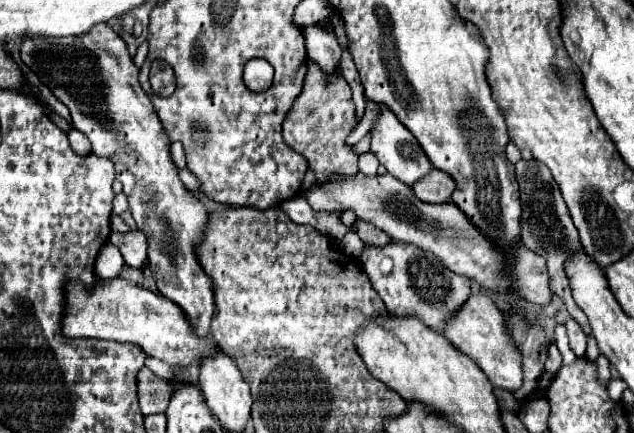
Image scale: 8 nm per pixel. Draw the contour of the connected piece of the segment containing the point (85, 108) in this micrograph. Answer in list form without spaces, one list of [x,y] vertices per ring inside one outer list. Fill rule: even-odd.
[[[99,23],[91,27],[89,33],[79,37],[27,37],[21,43],[21,59],[39,75],[39,79],[53,91],[53,95],[69,107],[73,127],[89,137],[93,153],[115,163],[115,177],[123,185],[123,193],[127,195],[137,229],[147,237],[149,269],[155,277],[159,293],[181,307],[197,337],[207,337],[215,309],[213,289],[209,277],[203,273],[203,269],[199,269],[195,257],[195,243],[203,239],[207,225],[207,209],[185,189],[177,175],[177,167],[169,159],[171,143],[159,125],[159,117],[151,105],[151,99],[139,85],[139,69],[133,65],[125,41],[107,23]]]

